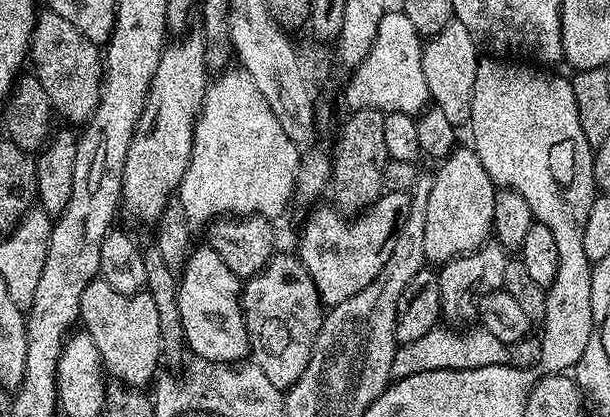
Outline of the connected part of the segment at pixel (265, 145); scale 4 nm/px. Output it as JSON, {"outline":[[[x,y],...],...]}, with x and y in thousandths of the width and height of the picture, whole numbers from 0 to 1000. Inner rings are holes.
{"outline":[[[375,161],[357,185],[362,187],[357,194],[354,187],[338,211],[330,276],[323,285],[321,305],[316,307],[316,360],[310,398],[293,446],[293,487],[316,535],[348,535],[377,516],[426,516],[454,525],[480,482],[490,353],[477,343],[477,333],[470,333],[464,305],[457,305],[457,285],[451,285],[444,257],[438,257],[438,237],[431,237],[431,218],[418,209],[411,180],[405,180],[393,161]]]}

